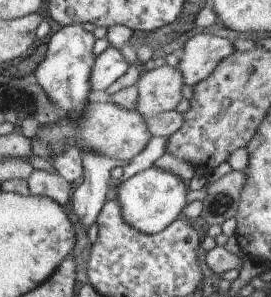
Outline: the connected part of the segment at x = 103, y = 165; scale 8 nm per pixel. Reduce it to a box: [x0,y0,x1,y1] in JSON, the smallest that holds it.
[71,149,115,230]

